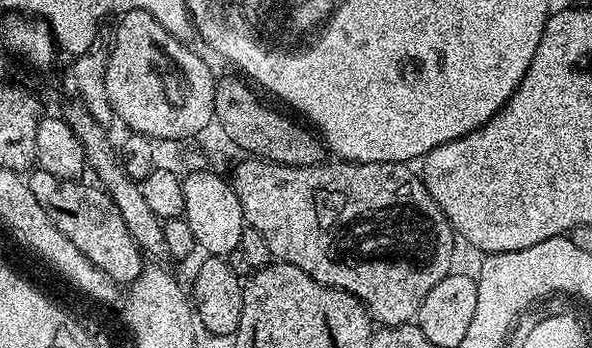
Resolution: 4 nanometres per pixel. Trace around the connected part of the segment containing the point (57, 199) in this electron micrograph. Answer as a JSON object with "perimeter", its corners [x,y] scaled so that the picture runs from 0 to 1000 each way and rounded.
{"perimeter":[[[61,483],[44,523],[49,549],[63,560],[63,583],[76,595],[76,618],[96,641],[96,664],[103,664],[103,675],[110,675],[152,756],[177,779],[184,802],[220,813],[238,790],[245,730],[225,675],[218,675],[218,652],[211,652],[211,629],[204,629],[204,606],[198,606],[191,572],[166,529],[139,532],[142,523],[133,514],[111,520],[68,483]]]}

